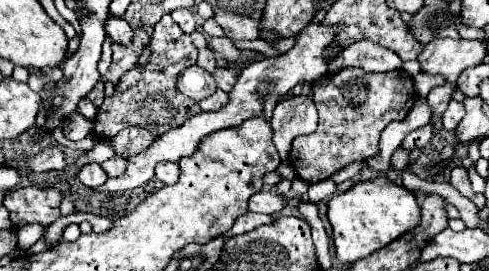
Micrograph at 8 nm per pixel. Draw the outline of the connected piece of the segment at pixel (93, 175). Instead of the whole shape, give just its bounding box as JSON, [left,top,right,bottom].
[77,163,109,189]

